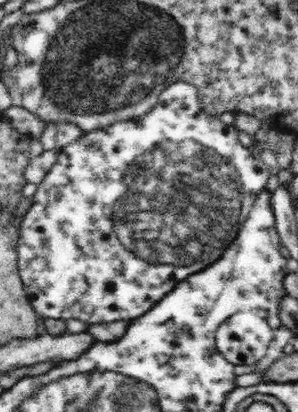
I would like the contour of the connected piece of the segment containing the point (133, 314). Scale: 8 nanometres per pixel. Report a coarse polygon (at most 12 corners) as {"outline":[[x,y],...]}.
{"outline":[[176,81],[59,150],[22,219],[38,317],[144,315],[270,174]]}

